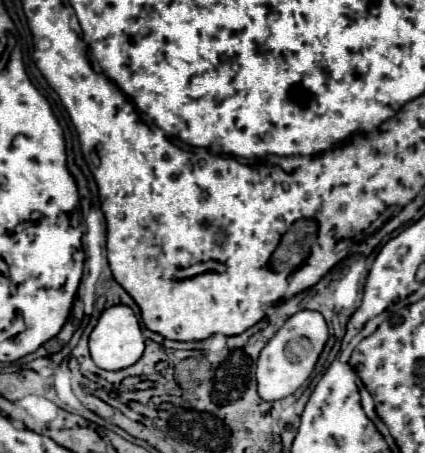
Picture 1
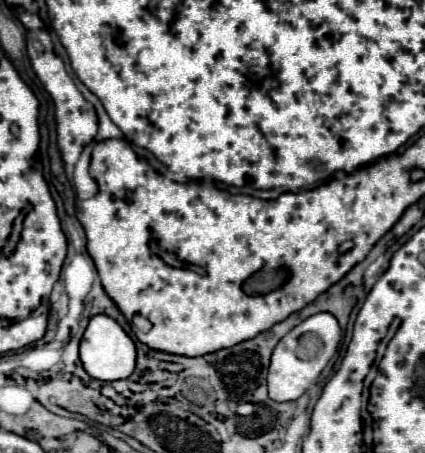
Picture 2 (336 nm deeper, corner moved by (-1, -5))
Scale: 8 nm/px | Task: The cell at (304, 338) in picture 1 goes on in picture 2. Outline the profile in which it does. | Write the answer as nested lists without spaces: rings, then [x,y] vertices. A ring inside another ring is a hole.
[[[317,313],[301,321],[273,349],[269,375],[267,375],[269,397],[273,401],[299,399],[309,389],[309,385],[319,377],[319,373],[325,369],[325,365],[337,351],[339,341],[341,341],[341,329],[339,329],[337,319],[331,313]]]

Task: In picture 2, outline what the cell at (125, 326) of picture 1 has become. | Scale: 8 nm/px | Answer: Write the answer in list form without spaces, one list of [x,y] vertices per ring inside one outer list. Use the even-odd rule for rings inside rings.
[[[95,315],[91,317],[85,335],[81,339],[79,355],[85,371],[91,377],[101,381],[115,381],[115,379],[127,379],[133,373],[137,351],[133,339],[123,331],[123,327],[115,319],[111,319],[109,315]]]

